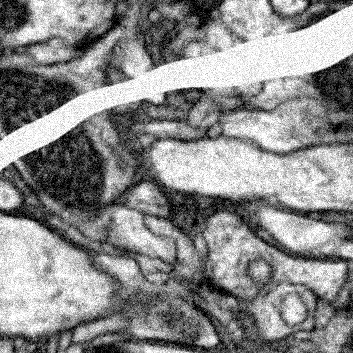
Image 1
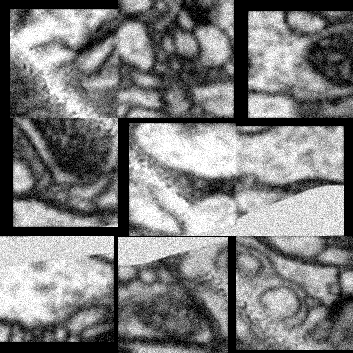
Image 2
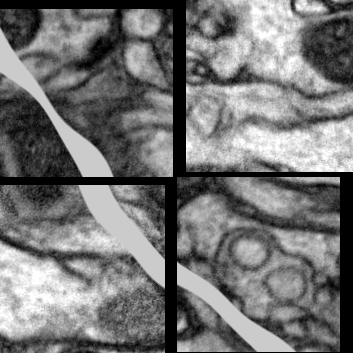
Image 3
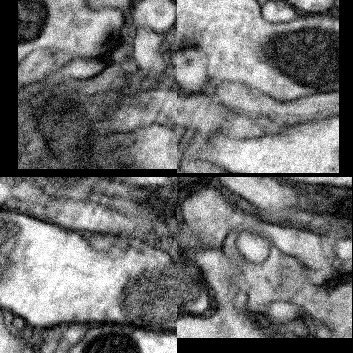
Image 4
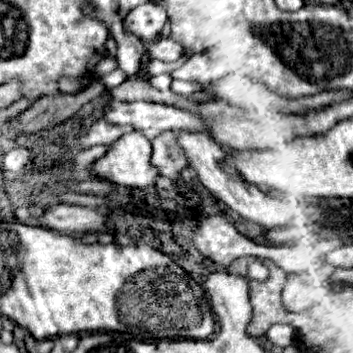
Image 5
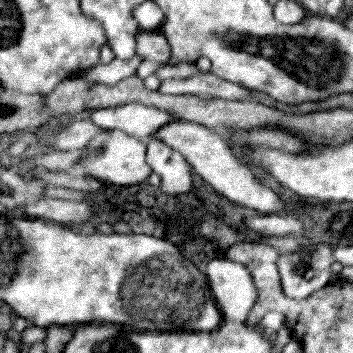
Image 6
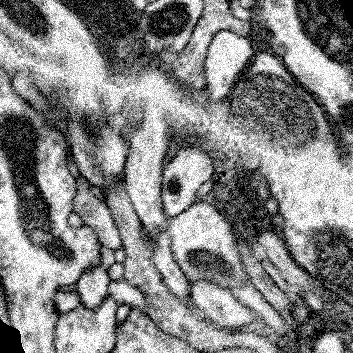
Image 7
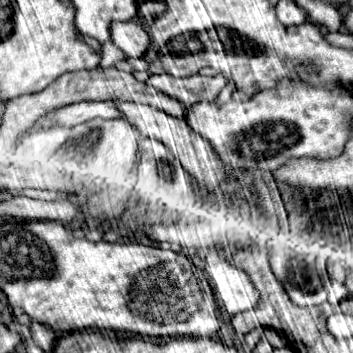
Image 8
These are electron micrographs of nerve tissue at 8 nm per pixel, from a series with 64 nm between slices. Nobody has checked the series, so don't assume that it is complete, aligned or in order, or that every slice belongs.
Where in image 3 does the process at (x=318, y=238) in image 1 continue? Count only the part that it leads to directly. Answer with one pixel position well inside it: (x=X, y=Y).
(x=278, y=201)

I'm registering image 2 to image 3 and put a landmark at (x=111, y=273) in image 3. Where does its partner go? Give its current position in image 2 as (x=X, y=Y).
(x=138, y=270)

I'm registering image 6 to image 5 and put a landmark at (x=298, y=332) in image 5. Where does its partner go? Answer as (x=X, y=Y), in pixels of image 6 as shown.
(x=296, y=316)

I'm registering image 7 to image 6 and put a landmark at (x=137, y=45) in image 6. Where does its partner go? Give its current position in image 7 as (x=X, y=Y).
(x=98, y=290)

